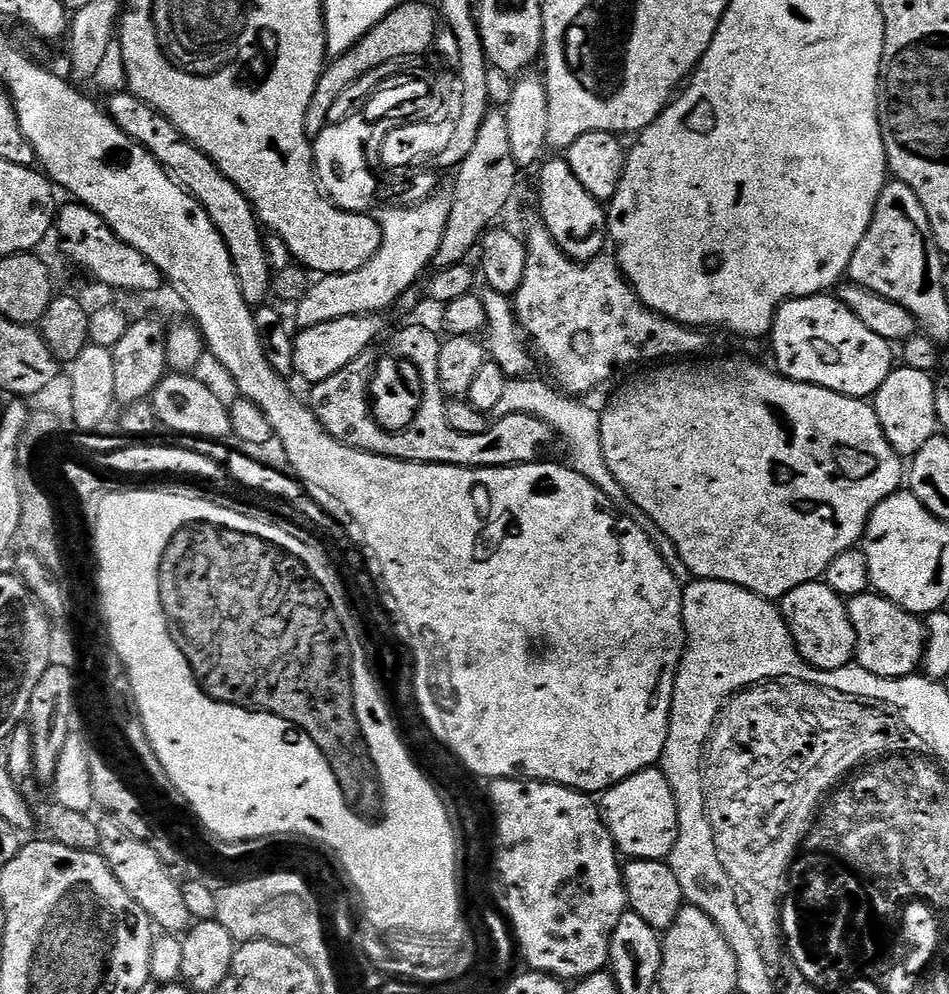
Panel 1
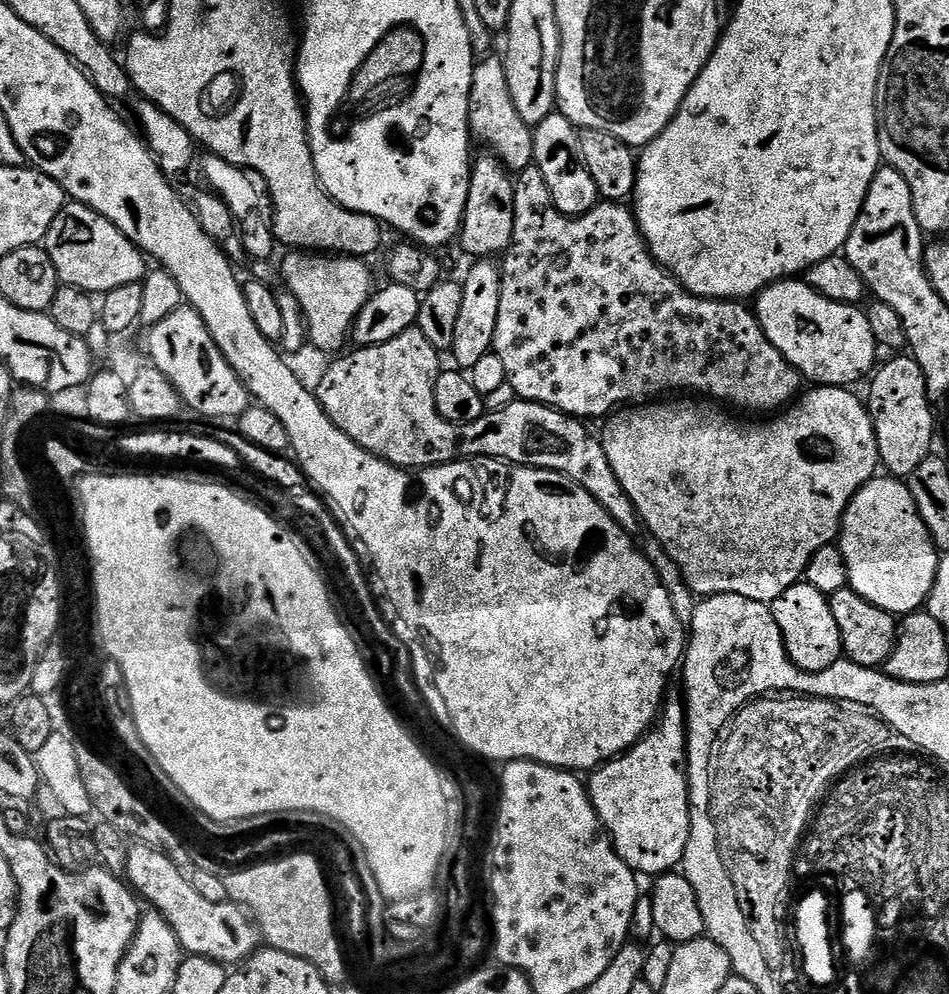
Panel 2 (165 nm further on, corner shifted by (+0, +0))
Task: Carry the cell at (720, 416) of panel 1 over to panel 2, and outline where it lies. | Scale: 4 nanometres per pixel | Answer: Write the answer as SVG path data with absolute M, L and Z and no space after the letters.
M816 386L811 390L813 392L806 393L805 391L787 411L780 414L785 414L785 416L780 416L777 420L768 420L765 424L747 424L744 420L735 420L730 413L720 409L723 407L712 402L699 404L696 401L699 399L696 398L672 400L669 404L644 402L639 406L625 407L607 417L608 425L604 428L604 436L602 435L606 458L622 490L631 498L633 506L636 507L643 527L649 528L647 531L656 536L658 542L665 548L666 554L678 564L686 586L696 598L718 594L742 594L742 598L754 598L754 602L771 605L773 600L786 594L790 586L801 583L810 558L818 554L822 546L833 543L839 537L840 525L844 522L844 515L854 494L858 494L858 490L877 475L876 468L881 467L880 451L876 441L876 431L872 425L872 413L868 411L865 401L855 397L844 386Z

